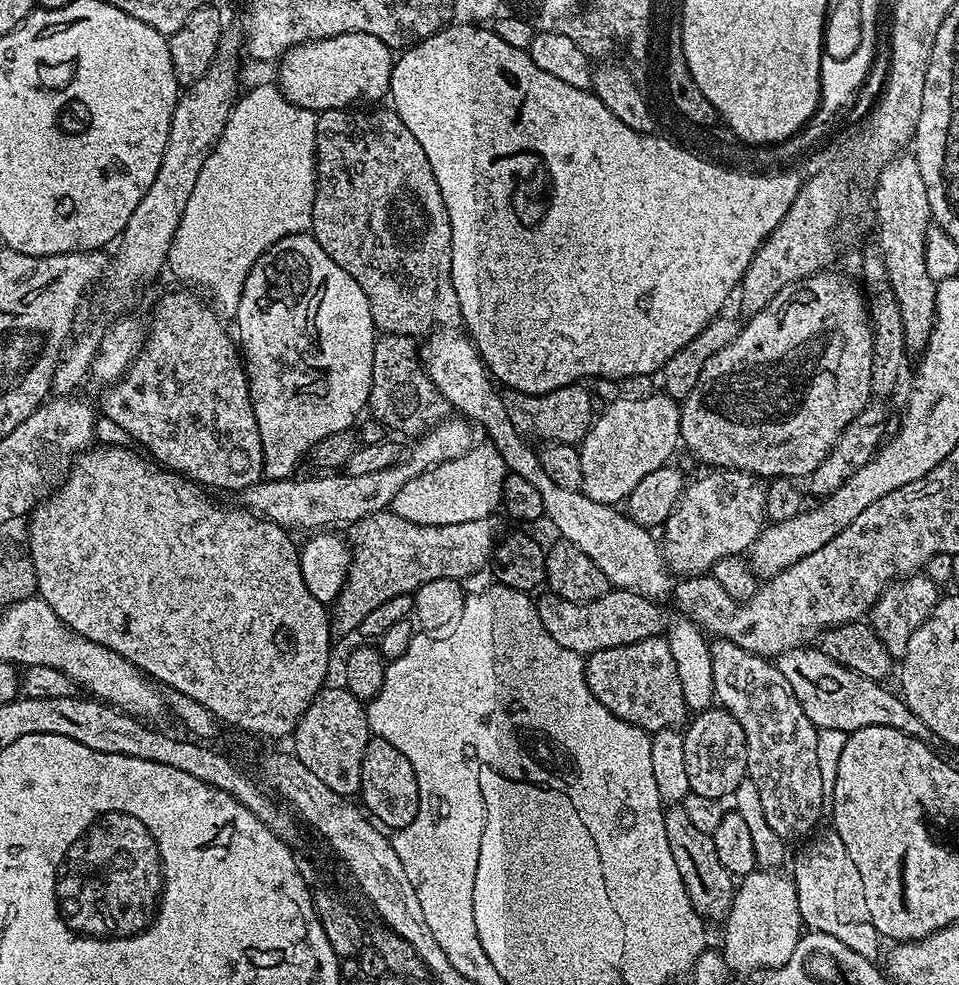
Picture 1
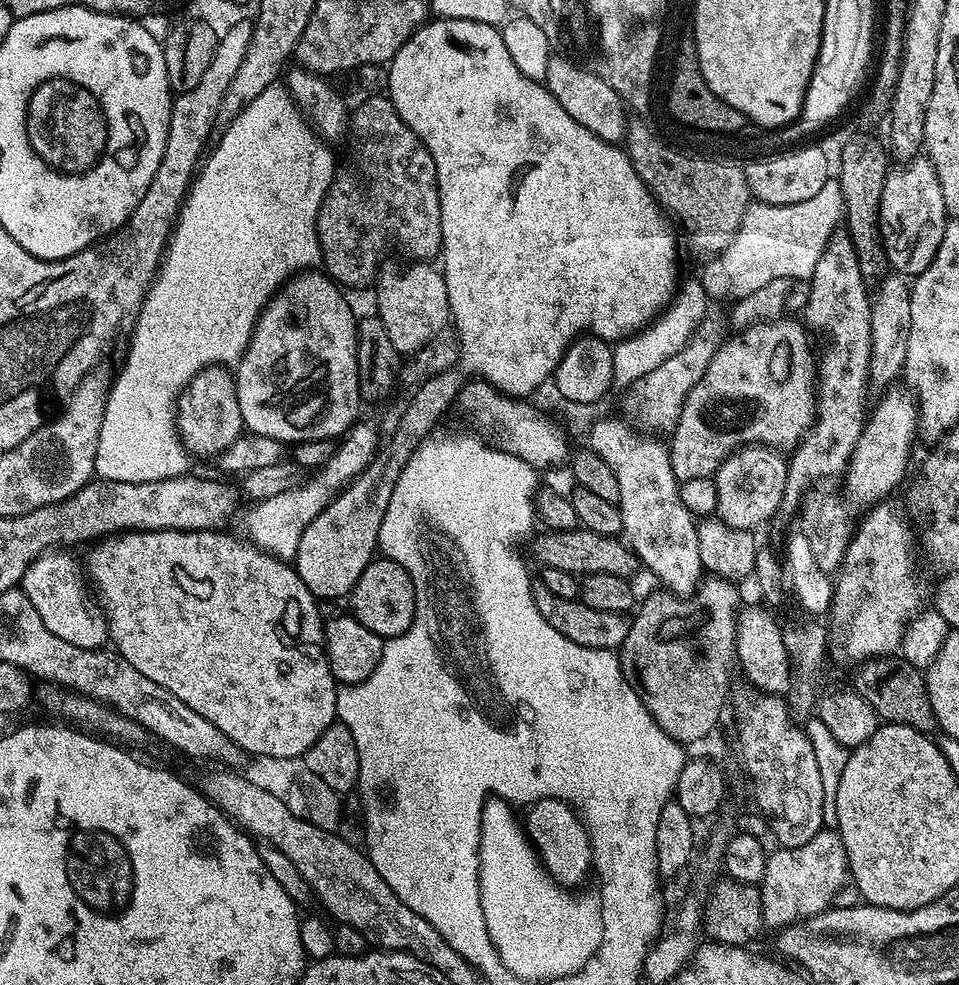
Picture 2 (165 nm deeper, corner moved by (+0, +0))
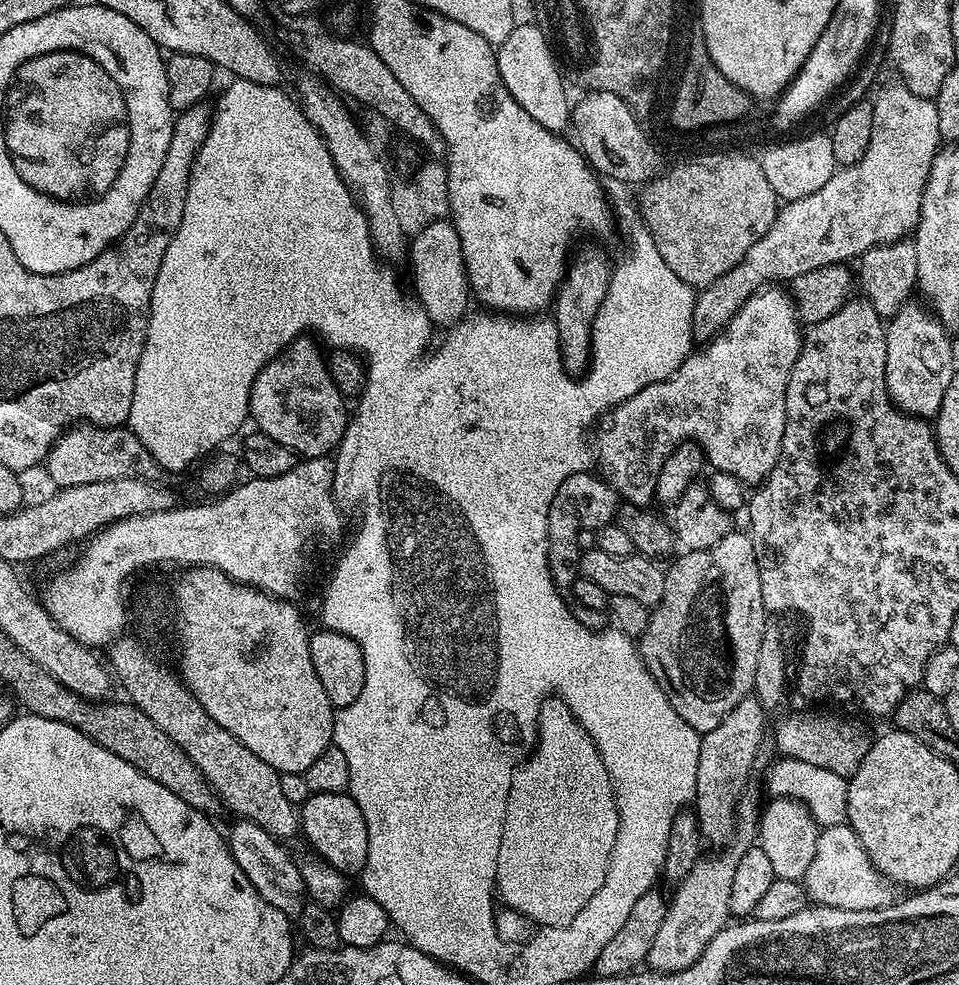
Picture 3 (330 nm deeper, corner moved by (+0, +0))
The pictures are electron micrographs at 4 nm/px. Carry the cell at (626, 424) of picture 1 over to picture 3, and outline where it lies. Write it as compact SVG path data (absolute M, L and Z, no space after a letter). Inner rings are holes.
M893 81L879 92L876 100L873 99L873 129L870 132L870 143L866 146L866 154L862 154L858 162L843 165L830 178L830 182L822 186L822 190L814 190L814 194L801 200L787 201L777 211L770 230L766 230L766 234L762 234L762 238L754 242L754 246L750 246L742 262L697 295L692 315L692 331L697 337L711 338L721 332L730 322L730 318L734 318L737 310L765 286L790 282L798 274L818 270L827 264L855 261L874 246L893 244L896 240L905 239L909 234L915 233L916 223L920 221L926 178L941 147L942 137L935 101L914 94L901 81Z

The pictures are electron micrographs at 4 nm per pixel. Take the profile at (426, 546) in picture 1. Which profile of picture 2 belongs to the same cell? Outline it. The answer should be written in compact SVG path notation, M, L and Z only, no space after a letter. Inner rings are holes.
M583 526L562 530L561 532L544 530L541 533L540 537L537 535L531 541L531 544L533 543L532 556L544 568L566 570L566 574L574 574L578 578L590 574L614 574L625 578L635 577L636 568L638 569L636 554L623 539L594 534Z

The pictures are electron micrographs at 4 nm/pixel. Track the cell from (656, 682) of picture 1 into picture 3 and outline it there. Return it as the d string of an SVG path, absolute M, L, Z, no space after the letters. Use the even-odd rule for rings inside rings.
M733 530L726 534L726 538L722 538L722 542L714 542L714 546L710 546L706 550L684 552L677 555L672 562L672 565L667 565L664 574L664 593L662 598L651 609L646 630L638 637L638 649L646 670L666 689L668 699L672 701L674 710L678 710L682 722L686 722L686 726L690 726L694 731L703 734L714 730L714 726L718 726L718 722L722 722L722 718L726 718L726 714L730 714L730 710L734 710L734 706L738 706L738 702L753 691L757 653L762 647L763 630L766 625L766 613L762 602L761 567L758 559L758 548L747 531L739 532L739 530Z

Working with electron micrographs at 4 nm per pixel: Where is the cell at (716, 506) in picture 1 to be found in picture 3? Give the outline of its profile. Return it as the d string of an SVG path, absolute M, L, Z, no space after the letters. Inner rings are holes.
M765 286L751 296L730 318L721 332L707 341L704 349L693 351L684 359L684 365L670 378L654 382L626 402L613 408L607 417L608 448L616 480L627 492L640 492L640 484L648 484L648 440L656 440L656 408L688 408L688 416L680 420L680 432L691 443L697 443L705 454L711 469L734 474L746 486L759 486L780 461L782 434L786 426L786 382L800 353L802 321L796 315L793 297L780 286Z

